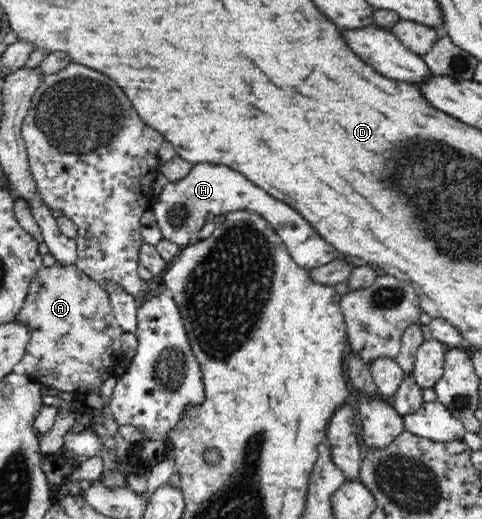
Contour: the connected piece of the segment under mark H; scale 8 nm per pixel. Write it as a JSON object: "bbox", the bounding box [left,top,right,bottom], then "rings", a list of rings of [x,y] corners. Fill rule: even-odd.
{"bbox":[151,163,342,269],"rings":[[[211,163],[192,165],[185,178],[177,182],[169,181],[163,187],[157,202],[152,203],[151,207],[163,239],[182,247],[199,240],[197,233],[203,228],[208,214],[223,215],[231,210],[250,210],[260,214],[283,239],[293,260],[303,268],[314,269],[342,256],[342,253],[319,235],[303,215],[267,194],[265,190],[247,180],[243,174],[225,165]]]}

